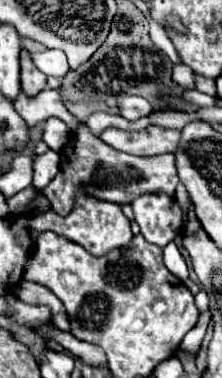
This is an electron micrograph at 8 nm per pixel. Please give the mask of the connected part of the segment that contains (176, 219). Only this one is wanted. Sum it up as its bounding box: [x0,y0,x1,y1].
[131,193,183,247]

